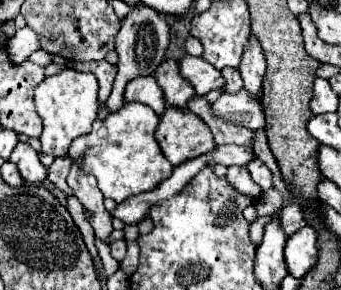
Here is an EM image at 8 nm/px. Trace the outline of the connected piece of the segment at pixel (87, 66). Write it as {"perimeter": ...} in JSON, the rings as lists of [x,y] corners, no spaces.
{"perimeter":[[[58,54],[53,55],[52,62],[81,70],[81,72],[93,72],[99,80],[99,98],[107,100],[111,86],[113,86],[113,80],[115,80],[115,74],[117,74],[117,68],[113,64],[109,64],[107,60],[71,62]]]}

